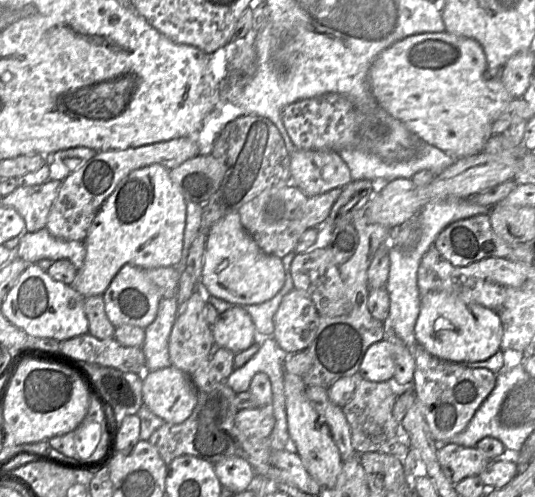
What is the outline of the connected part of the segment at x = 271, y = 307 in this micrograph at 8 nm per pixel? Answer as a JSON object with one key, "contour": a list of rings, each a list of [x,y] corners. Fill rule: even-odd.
{"contour":[[[290,252],[282,258],[282,264],[285,270],[285,284],[272,299],[260,304],[243,306],[251,316],[258,335],[273,336],[274,316],[283,297],[294,289],[291,277],[291,262],[295,256],[295,252]]]}

